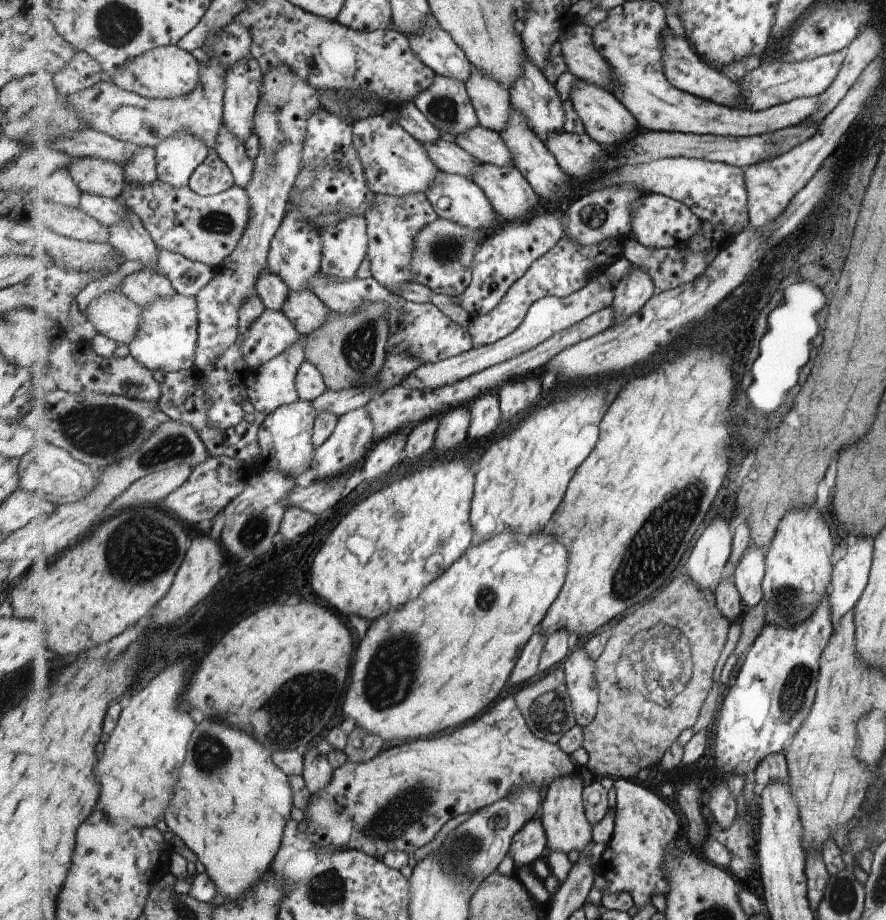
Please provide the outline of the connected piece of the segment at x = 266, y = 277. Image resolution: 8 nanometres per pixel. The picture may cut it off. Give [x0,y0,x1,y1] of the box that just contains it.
[256,267,290,311]

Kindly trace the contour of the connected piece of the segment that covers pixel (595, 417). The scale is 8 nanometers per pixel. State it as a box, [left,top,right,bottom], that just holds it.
[471,386,607,544]

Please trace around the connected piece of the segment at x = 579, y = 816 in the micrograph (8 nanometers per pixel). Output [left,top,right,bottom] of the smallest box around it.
[542,774,594,854]

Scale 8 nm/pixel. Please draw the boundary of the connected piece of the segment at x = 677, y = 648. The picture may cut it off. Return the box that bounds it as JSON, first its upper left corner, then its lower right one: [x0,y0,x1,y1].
[583,572,730,780]

